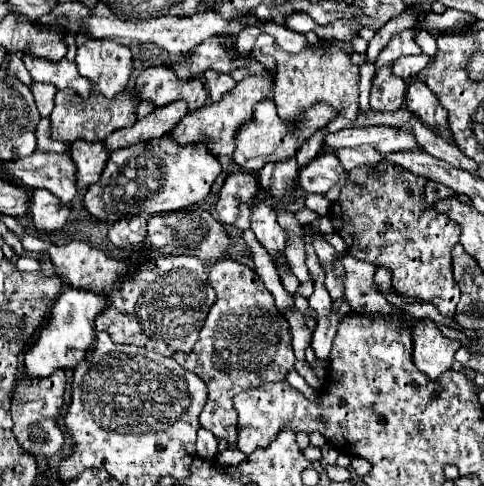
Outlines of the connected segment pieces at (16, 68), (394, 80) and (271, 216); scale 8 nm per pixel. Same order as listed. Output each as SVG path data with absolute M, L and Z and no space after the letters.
M17 52L17 54L13 54L9 72L13 72L13 76L15 76L17 80L21 80L25 86L29 86L29 88L31 88L33 80L31 80L31 76L29 76L29 72L27 72L27 68L25 68L25 64L23 64L23 60L21 60L21 54L19 54L19 52Z
M391 66L377 72L371 88L371 108L375 112L395 112L405 102L405 82L391 74Z
M257 200L251 208L249 218L251 218L251 230L255 232L261 246L271 254L271 258L275 258L277 252L285 252L287 236L277 224L277 214L269 204L265 204L263 200Z

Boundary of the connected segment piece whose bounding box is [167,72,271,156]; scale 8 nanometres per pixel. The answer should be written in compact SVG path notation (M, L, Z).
M263 72L257 76L245 76L233 90L229 90L219 102L207 104L197 108L193 114L187 114L181 118L181 122L167 134L175 144L187 146L187 144L207 144L209 152L213 156L231 156L233 154L233 140L237 134L237 126L247 122L251 118L253 106L267 98L271 94L271 74Z

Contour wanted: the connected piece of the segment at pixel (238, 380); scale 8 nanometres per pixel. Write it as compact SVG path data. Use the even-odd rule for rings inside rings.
M231 258L217 260L209 272L209 284L213 286L217 294L217 302L207 314L205 326L201 328L199 340L193 346L191 354L175 354L175 360L189 372L195 372L209 390L207 404L203 406L203 412L199 416L199 422L203 428L211 430L217 438L223 438L227 442L237 440L237 418L235 418L235 408L231 404L233 396L247 390L247 388L257 388L261 382L279 382L285 380L289 370L293 370L293 346L291 346L291 328L289 322L277 314L275 302L271 292L265 288L261 278L255 274L255 270L247 264L241 264Z

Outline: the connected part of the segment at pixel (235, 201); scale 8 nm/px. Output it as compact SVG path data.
M233 172L225 180L219 200L217 200L217 214L223 224L233 224L235 218L239 216L237 206L241 202L251 202L259 196L257 192L257 182L255 176L249 172Z

